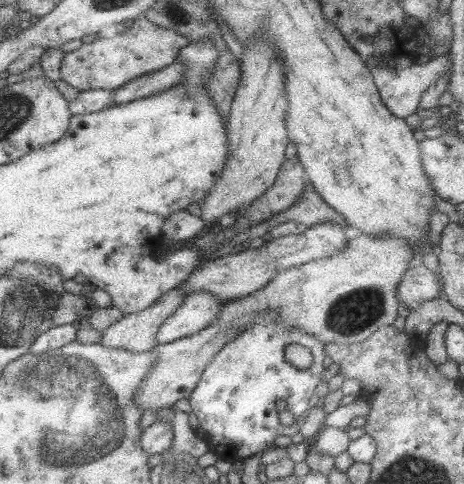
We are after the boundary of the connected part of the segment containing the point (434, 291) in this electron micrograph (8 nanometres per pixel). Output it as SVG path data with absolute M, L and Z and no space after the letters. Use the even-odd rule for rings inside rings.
M419 262L403 273L395 291L395 298L399 300L399 303L405 303L411 311L419 308L425 301L439 298L443 287L444 283L435 276L435 272Z

